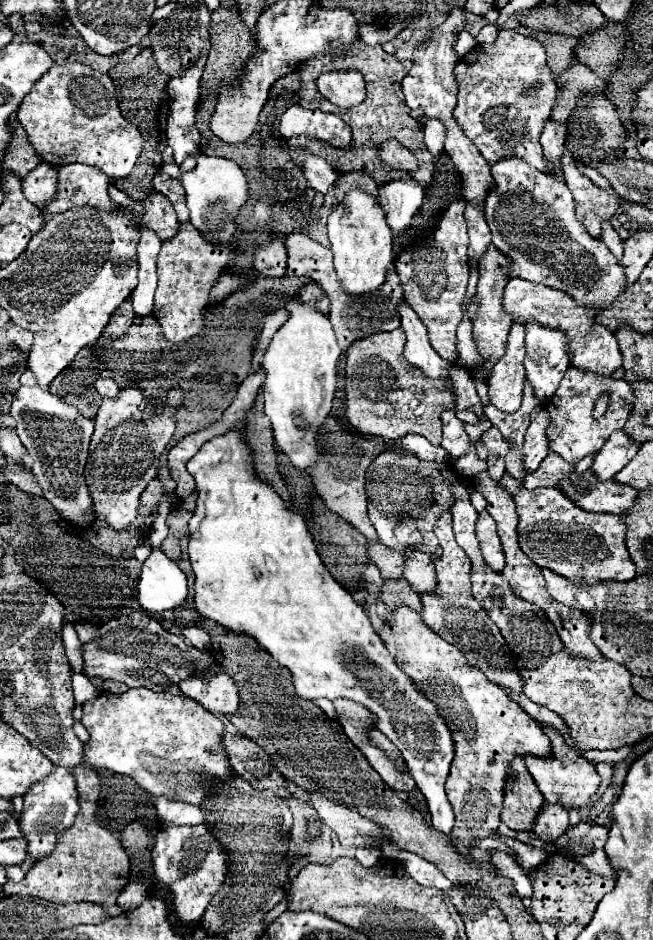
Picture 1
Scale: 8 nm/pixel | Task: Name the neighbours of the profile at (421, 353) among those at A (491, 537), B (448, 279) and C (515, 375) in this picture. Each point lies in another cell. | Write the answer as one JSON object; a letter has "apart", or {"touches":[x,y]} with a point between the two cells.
{"A":"apart","B":{"touches":[426,331]},"C":"apart"}

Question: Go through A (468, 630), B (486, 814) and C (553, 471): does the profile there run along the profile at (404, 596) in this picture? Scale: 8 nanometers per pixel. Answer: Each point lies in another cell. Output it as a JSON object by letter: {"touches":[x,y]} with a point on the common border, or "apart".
{"A":{"touches":[421,604]},"B":{"touches":[407,606]},"C":"apart"}

